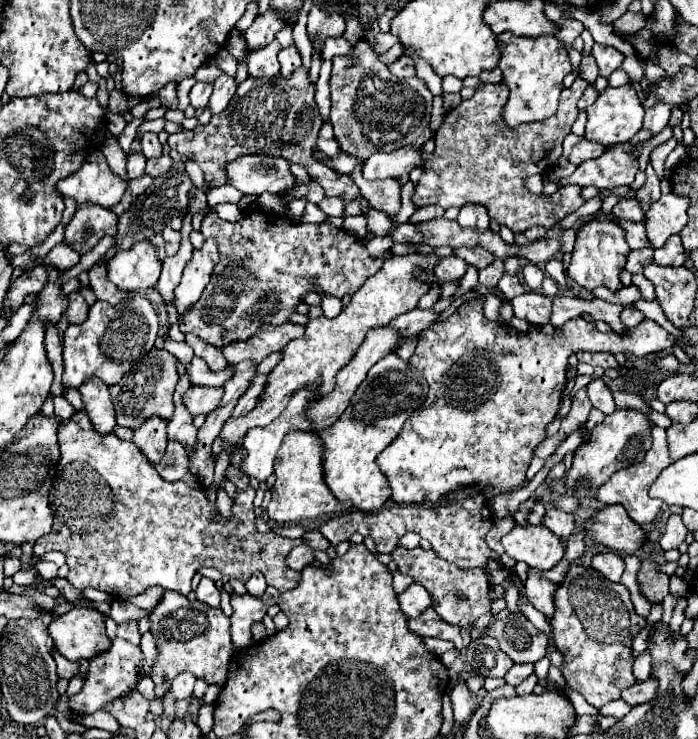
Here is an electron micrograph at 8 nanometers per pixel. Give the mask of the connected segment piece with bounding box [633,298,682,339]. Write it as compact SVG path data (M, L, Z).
M639 299L633 303L635 309L643 312L646 318L651 319L657 322L659 325L664 327L669 333L678 337L678 339L682 339L682 331L676 327L674 327L670 321L664 315L664 312L658 302L656 300L647 301L644 299Z

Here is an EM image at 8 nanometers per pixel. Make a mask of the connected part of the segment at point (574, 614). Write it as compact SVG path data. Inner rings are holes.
M572 563L564 583L560 583L556 591L556 613L552 615L552 627L554 627L556 647L564 655L564 665L560 667L562 677L566 685L578 691L590 705L600 709L602 705L620 699L622 689L634 685L630 647L632 647L632 639L646 627L646 617L634 611L630 593L622 583L612 583L600 577L600 573L596 573L592 567Z

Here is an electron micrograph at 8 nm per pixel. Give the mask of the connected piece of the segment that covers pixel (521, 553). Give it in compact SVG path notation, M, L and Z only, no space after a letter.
M514 527L502 537L504 551L514 561L524 561L528 567L548 571L558 565L566 553L560 537L546 527Z

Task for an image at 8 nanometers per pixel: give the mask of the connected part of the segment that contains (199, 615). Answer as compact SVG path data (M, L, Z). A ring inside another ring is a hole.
M166 591L164 599L154 607L154 613L148 617L152 621L152 635L158 645L158 659L154 663L154 685L156 697L162 697L172 679L178 673L194 673L194 677L204 679L206 683L224 685L228 675L228 663L232 657L232 639L230 639L230 619L222 609L208 607L200 601L188 601L180 593ZM164 621L164 629L162 629Z

